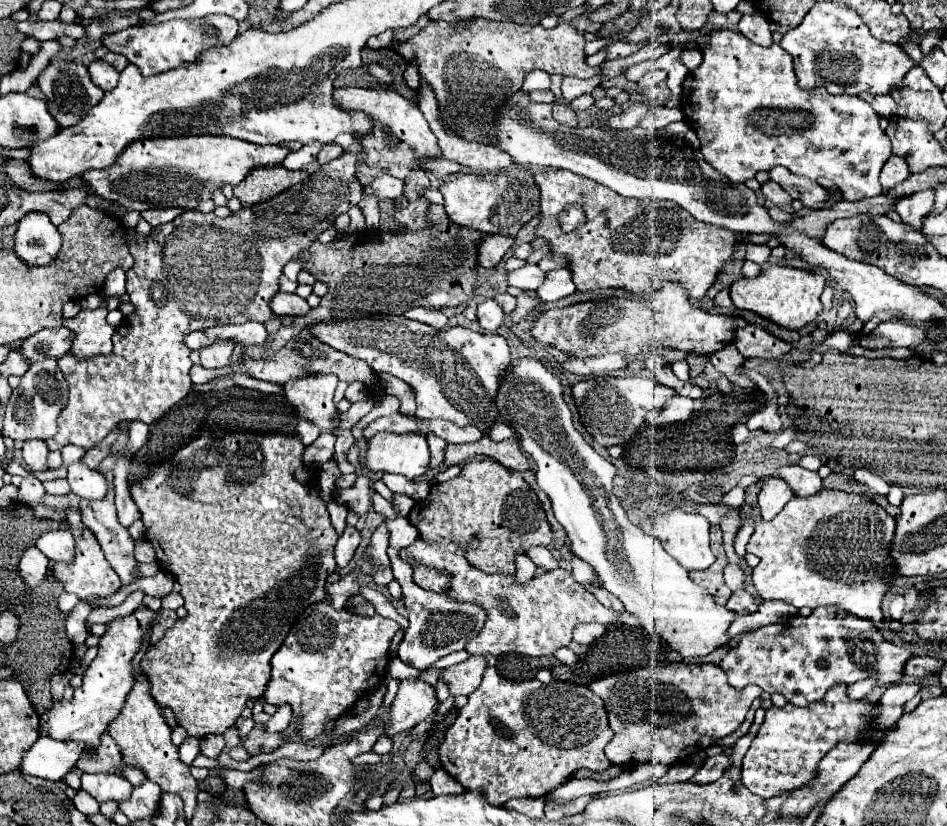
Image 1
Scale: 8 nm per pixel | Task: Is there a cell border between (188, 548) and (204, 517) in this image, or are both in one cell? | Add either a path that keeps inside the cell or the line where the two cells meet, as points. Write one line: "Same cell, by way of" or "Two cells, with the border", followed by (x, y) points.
Same cell, by way of (187, 531)

